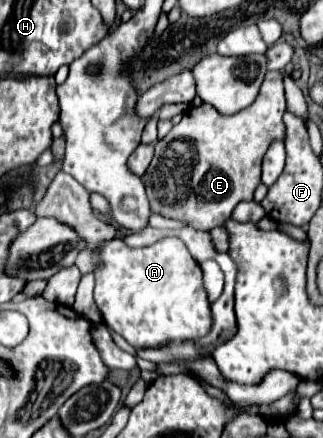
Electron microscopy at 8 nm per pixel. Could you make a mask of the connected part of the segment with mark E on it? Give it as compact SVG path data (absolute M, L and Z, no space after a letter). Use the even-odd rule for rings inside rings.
M268 72L254 104L234 116L222 116L210 104L184 112L184 118L154 144L156 154L142 178L152 212L212 230L230 218L238 202L252 200L270 140L284 140L282 78L282 72Z

